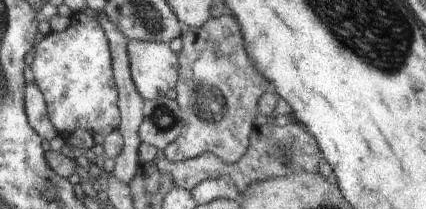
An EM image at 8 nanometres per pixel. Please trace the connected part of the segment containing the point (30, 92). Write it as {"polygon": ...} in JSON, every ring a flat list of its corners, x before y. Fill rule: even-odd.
{"polygon":[[33,83,26,88,27,118,41,138,48,141,59,135,47,114,47,102,43,92]]}

